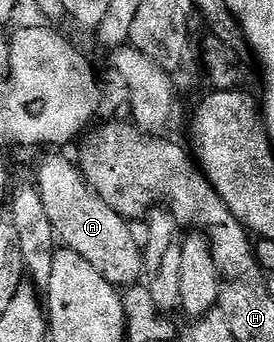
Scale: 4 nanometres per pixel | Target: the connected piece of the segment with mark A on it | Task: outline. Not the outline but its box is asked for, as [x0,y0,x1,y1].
[36,152,144,288]

